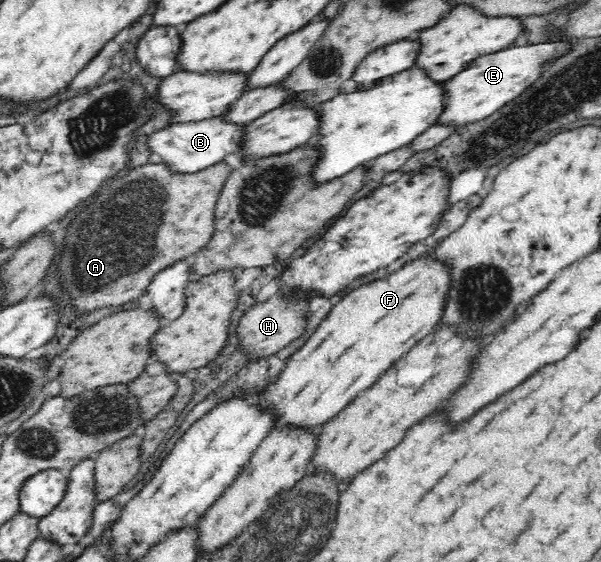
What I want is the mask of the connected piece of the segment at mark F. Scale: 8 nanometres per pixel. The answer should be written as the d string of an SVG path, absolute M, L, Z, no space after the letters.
M434 250L417 253L393 273L347 290L301 349L291 355L286 368L266 385L262 399L276 409L277 422L281 425L294 425L295 428L321 428L345 409L359 393L371 387L379 375L385 373L441 323L452 284L451 270L450 265L434 257Z

